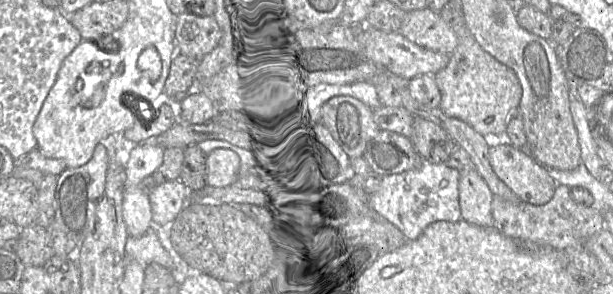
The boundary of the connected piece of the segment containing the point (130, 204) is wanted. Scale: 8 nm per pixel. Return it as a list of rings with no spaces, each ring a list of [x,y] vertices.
[[[153,141],[138,143],[125,150],[123,217],[130,236],[145,234],[152,224],[152,209],[149,191],[143,187],[143,180],[159,169],[163,162],[165,148]]]

